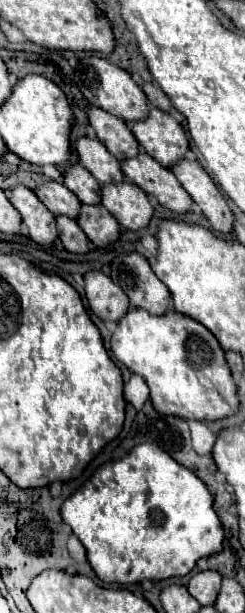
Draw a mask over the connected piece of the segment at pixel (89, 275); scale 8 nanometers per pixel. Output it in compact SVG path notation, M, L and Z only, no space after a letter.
M90 270L84 274L84 292L90 310L102 320L118 322L130 308L128 296L102 270Z

